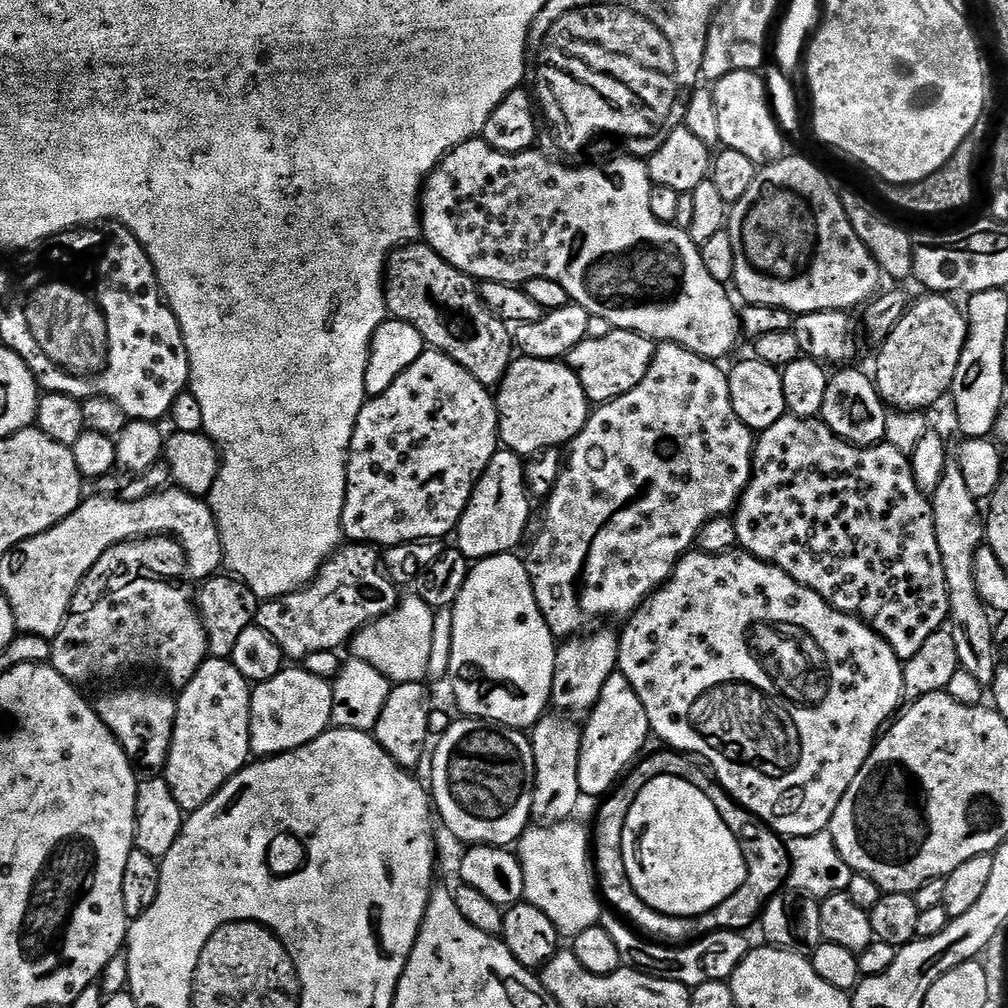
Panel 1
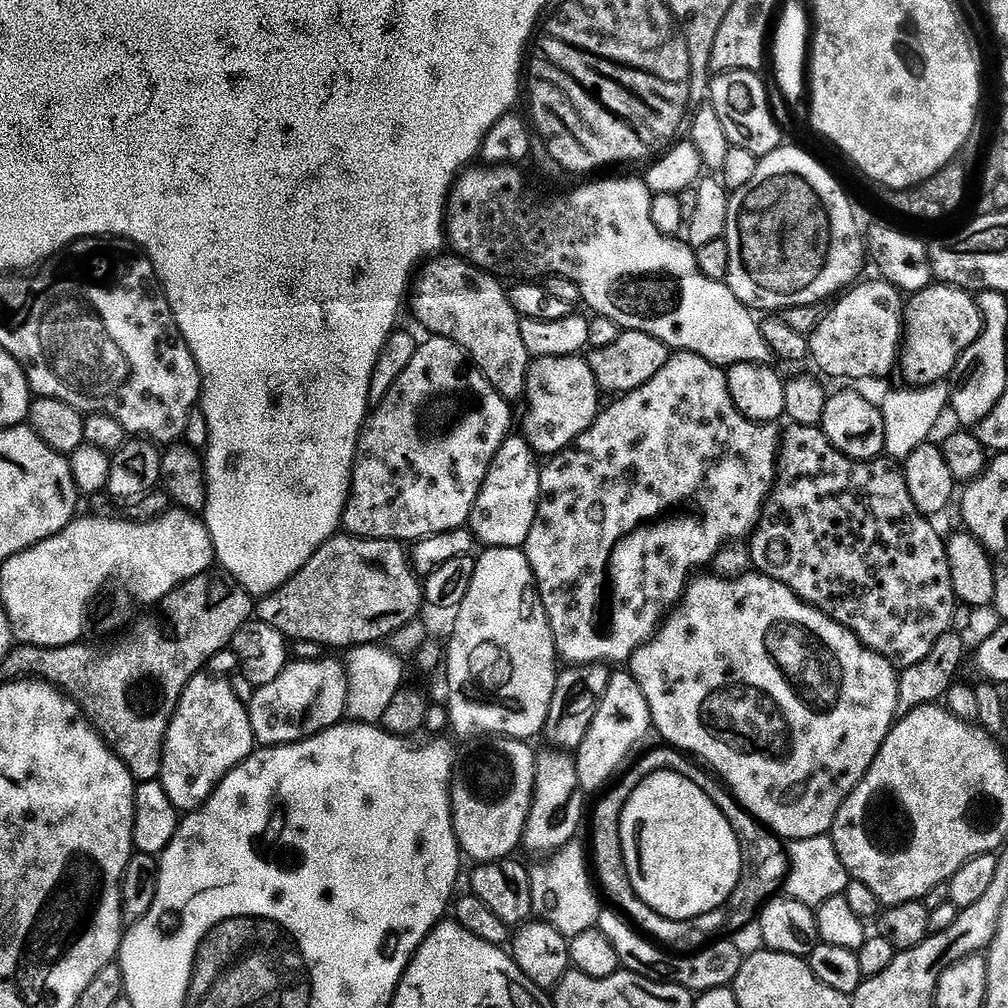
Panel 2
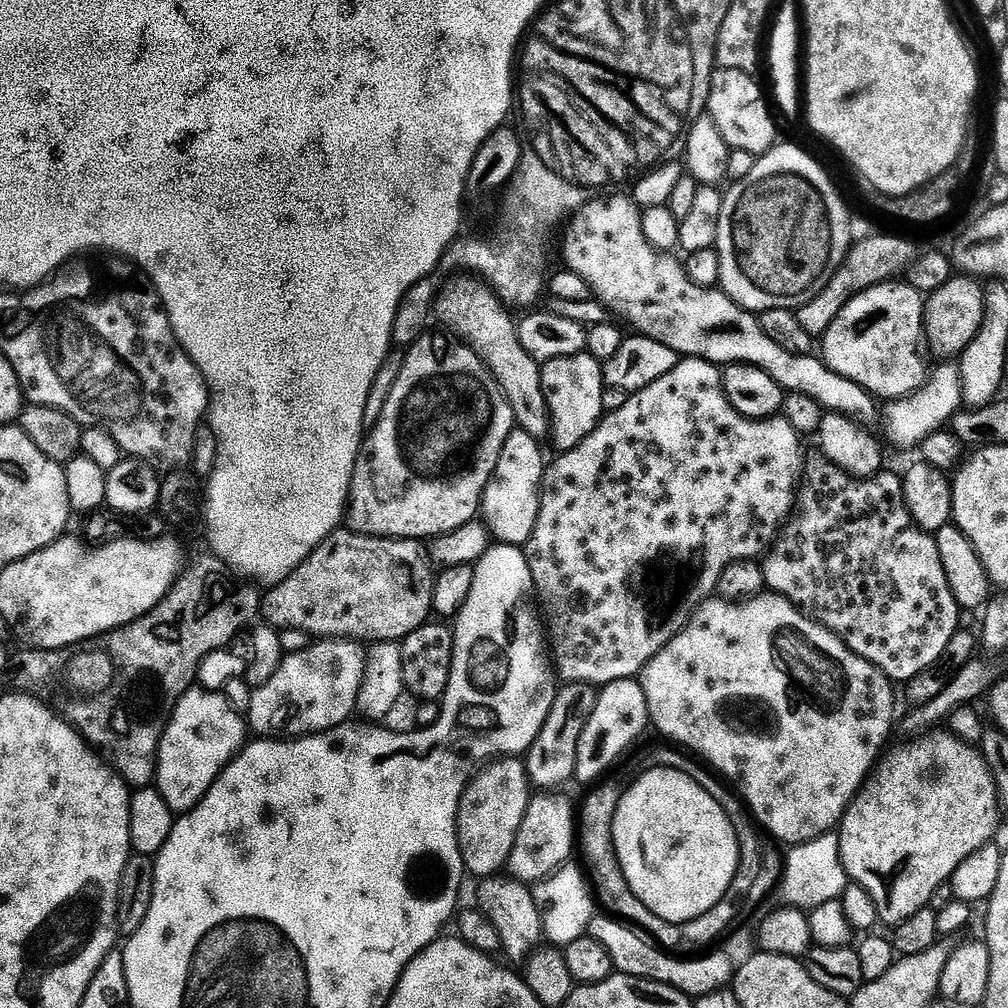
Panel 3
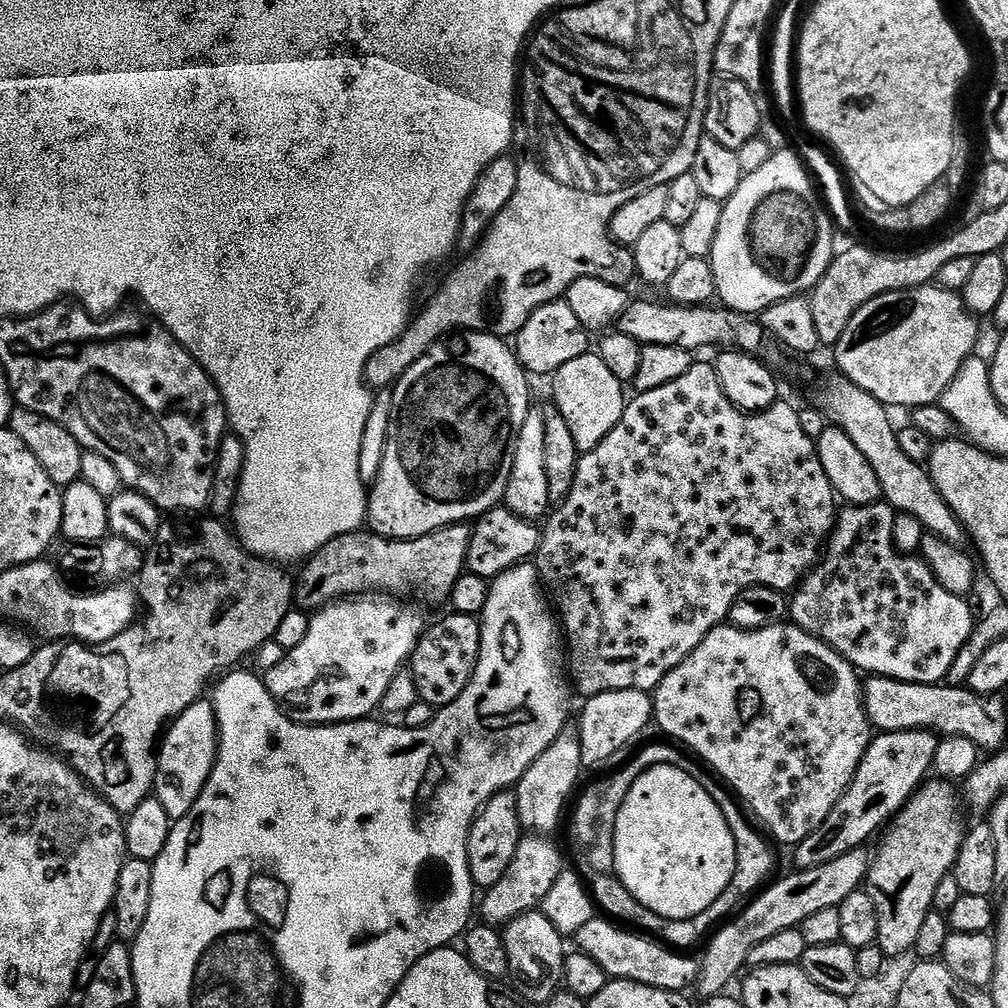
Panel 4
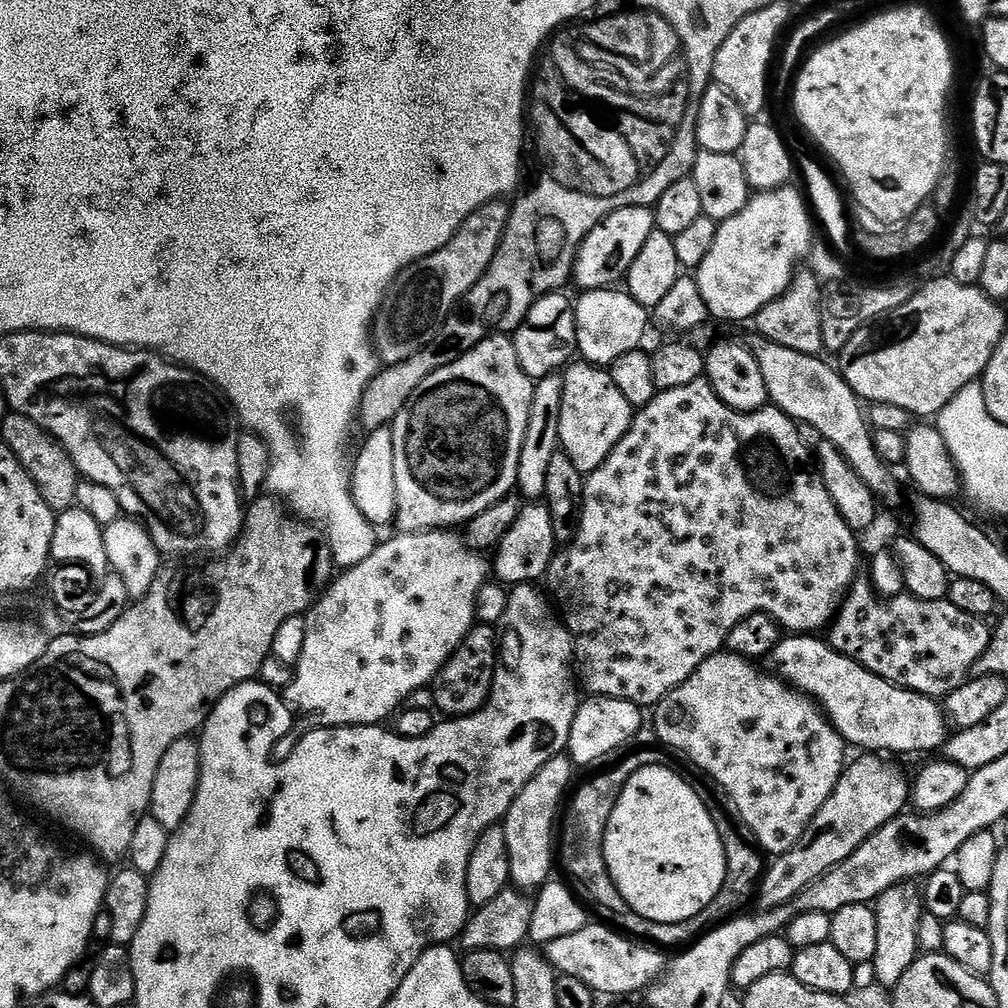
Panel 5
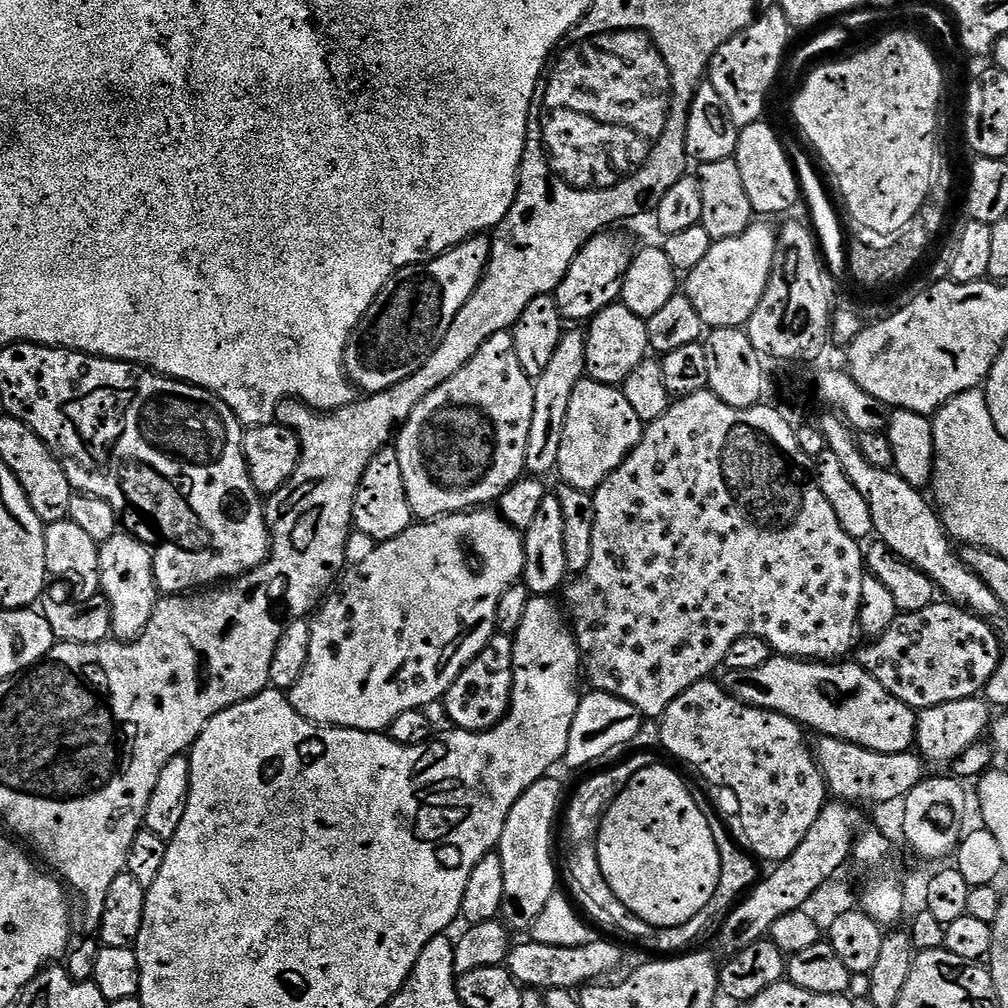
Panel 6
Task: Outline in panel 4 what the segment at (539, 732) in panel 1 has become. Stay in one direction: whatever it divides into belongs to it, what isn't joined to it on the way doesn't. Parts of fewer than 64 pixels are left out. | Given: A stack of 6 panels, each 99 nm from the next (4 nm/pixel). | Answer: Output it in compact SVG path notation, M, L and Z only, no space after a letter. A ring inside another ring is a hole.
M528 834L521 839L514 862L506 866L506 874L502 874L500 881L483 893L484 901L483 896L479 901L478 912L484 915L483 923L503 926L522 914L537 911L543 905L546 894L550 894L550 886L558 882L560 873L566 868L566 864L560 861L559 850L548 840L551 839L540 834Z

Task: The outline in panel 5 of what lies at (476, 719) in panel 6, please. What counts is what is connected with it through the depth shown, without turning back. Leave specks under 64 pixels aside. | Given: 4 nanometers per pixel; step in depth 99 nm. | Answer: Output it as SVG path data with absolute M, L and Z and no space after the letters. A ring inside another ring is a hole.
M477 623L468 637L452 651L447 662L436 673L431 685L435 709L446 716L468 715L480 711L492 691L492 678L498 667L498 632L491 624Z

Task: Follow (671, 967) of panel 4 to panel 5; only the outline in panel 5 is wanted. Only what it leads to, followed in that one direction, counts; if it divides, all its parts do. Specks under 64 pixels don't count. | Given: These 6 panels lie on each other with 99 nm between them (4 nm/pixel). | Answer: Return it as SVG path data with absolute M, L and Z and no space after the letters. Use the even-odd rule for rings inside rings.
M590 922L578 930L578 934L554 938L554 942L546 945L548 963L561 976L582 978L582 982L586 982L586 986L590 986L590 990L601 997L632 996L635 992L643 993L651 988L666 971L665 953L647 943L637 942L621 934L615 927L605 924Z

